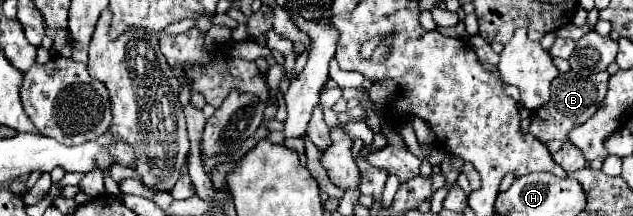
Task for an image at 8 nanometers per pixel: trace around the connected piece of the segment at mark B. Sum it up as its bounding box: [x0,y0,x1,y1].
[529,71,609,153]

